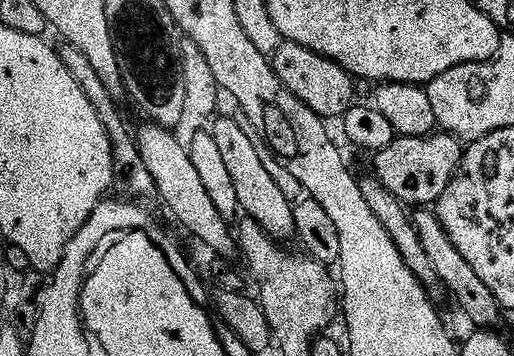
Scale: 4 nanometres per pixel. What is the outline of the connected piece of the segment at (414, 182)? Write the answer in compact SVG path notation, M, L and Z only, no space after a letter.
M433 132L424 138L401 138L397 136L385 150L375 151L374 176L398 200L412 208L431 207L446 192L450 180L460 166L461 139L447 132Z

